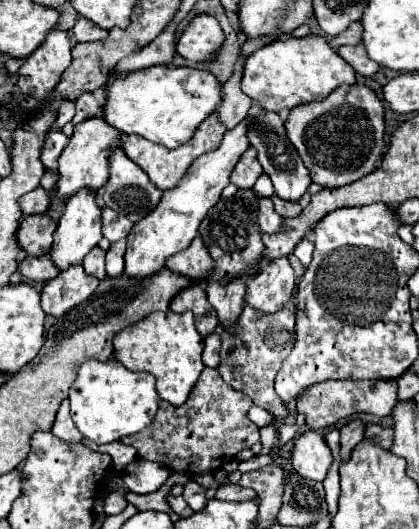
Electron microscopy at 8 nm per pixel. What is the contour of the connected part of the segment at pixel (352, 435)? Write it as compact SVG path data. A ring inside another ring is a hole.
M359 419L349 421L347 425L341 427L341 439L339 439L339 445L341 445L341 463L351 457L351 451L355 449L355 445L361 439L363 439L363 423Z

